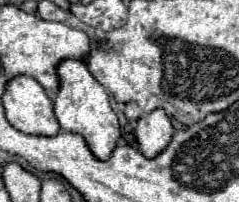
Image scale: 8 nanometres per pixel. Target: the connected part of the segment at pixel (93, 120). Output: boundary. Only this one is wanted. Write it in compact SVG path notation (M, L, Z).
M66 59L58 65L60 75L60 89L54 97L54 113L62 127L62 131L70 131L76 135L82 135L92 155L100 161L108 159L120 139L120 123L116 113L110 107L110 99L106 89L90 75L84 61Z

